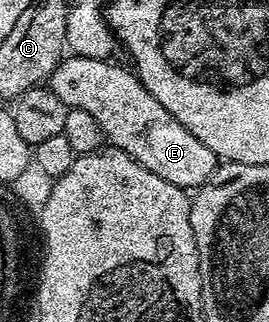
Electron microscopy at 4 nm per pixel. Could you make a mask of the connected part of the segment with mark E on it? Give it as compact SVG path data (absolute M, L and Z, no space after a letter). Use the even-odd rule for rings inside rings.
M74 54L68 55L52 70L49 77L49 89L65 104L67 109L80 108L88 113L90 117L95 118L100 124L106 143L110 145L110 147L120 148L122 152L129 154L129 158L133 158L141 166L145 166L145 170L157 174L157 178L165 178L165 182L169 182L173 186L184 190L198 190L198 188L215 173L217 158L213 154L213 150L209 150L209 146L205 146L205 142L193 138L193 134L189 134L189 130L185 126L181 126L181 122L177 122L173 118L173 114L169 114L169 110L165 110L165 106L161 106L161 102L157 102L157 98L153 98L153 94L149 94L149 90L145 90L145 86L140 82L138 76L135 75L130 67L122 68L121 65L115 63L116 62L112 62L111 60L94 60L93 58L85 58L84 56Z

